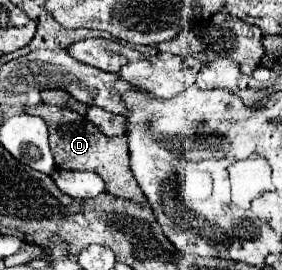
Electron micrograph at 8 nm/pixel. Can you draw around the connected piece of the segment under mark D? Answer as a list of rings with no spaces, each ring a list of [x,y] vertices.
[[[39,105],[39,107],[29,107],[25,113],[39,115],[47,121],[49,125],[49,143],[51,143],[51,153],[55,157],[55,163],[59,169],[71,169],[71,171],[93,171],[99,173],[99,177],[105,181],[105,191],[129,199],[133,203],[139,203],[141,207],[147,207],[147,199],[143,191],[139,189],[137,181],[133,179],[133,173],[129,169],[129,151],[127,151],[127,139],[125,135],[121,137],[107,137],[103,135],[91,121],[81,117],[79,113],[55,105]]]

